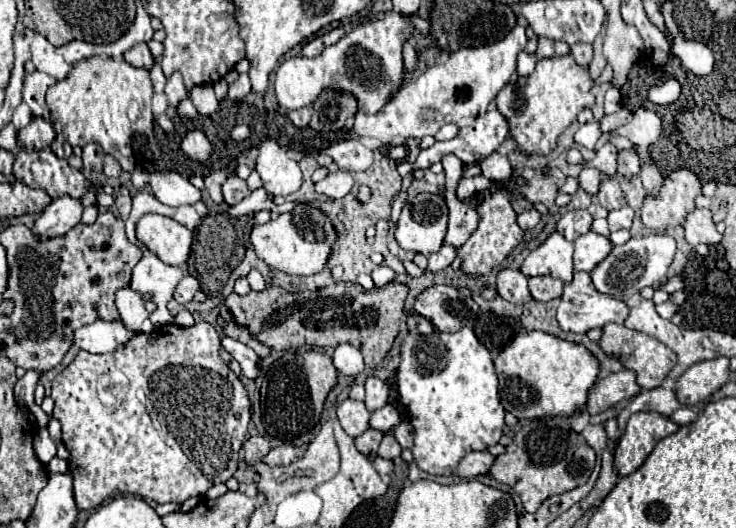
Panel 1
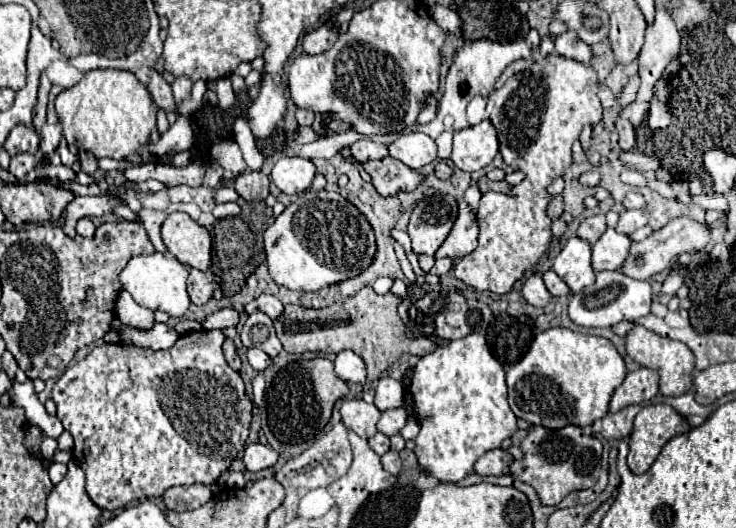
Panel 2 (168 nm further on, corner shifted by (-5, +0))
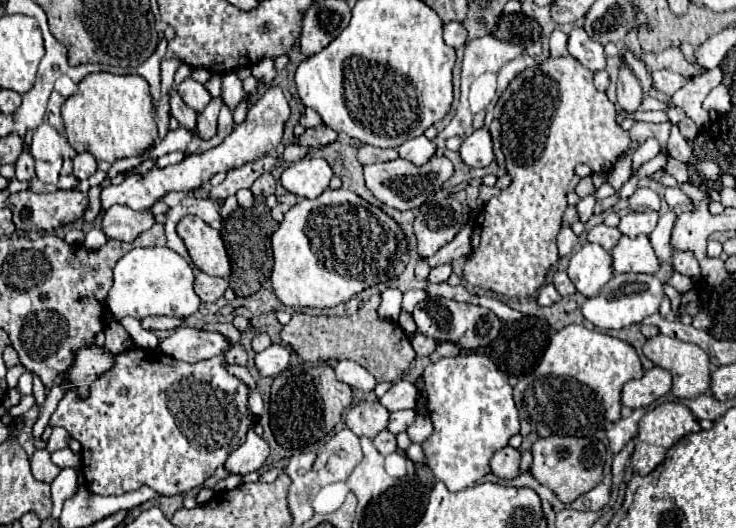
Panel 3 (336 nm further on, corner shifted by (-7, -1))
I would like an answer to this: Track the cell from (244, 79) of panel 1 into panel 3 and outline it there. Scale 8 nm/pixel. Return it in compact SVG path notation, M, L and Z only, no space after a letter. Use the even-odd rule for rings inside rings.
M262 58L258 64L252 66L252 74L254 74L256 78L260 78L262 82L270 84L270 82L278 76L278 72L276 72L276 68L274 68L274 58Z

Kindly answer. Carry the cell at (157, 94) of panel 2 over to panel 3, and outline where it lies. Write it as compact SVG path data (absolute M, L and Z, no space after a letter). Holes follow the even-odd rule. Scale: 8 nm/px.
M176 92L170 94L170 114L180 122L182 128L196 134L196 118L198 118L198 114L192 108L188 108Z

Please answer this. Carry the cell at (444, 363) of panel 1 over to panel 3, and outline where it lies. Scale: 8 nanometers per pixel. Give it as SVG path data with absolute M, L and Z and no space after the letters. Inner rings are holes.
M462 352L456 358L442 358L424 370L424 390L434 434L422 444L426 464L448 490L474 486L490 472L490 458L520 432L520 418L512 398L508 376L496 364L476 352Z

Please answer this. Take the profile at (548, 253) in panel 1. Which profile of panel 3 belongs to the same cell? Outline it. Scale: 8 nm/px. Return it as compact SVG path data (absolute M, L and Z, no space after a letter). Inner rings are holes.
M586 242L568 264L568 276L576 290L586 298L598 296L604 284L614 276L610 252L598 244Z

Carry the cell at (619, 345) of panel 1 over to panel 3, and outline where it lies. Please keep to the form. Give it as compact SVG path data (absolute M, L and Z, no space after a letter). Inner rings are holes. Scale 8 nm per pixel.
M658 334L658 336L650 338L650 340L644 344L642 352L644 352L644 356L650 358L656 366L672 372L672 378L674 378L672 394L674 394L676 398L696 398L696 396L704 394L704 392L710 388L710 358L708 358L708 354L706 354L702 348L698 348L696 344L682 342L682 340L676 340L676 338Z

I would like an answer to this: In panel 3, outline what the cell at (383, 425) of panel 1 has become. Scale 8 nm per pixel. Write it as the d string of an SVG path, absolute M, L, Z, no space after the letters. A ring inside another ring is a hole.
M398 410L398 412L392 412L392 414L390 414L388 430L390 430L392 434L404 432L414 420L416 420L416 412L414 412L414 410Z

